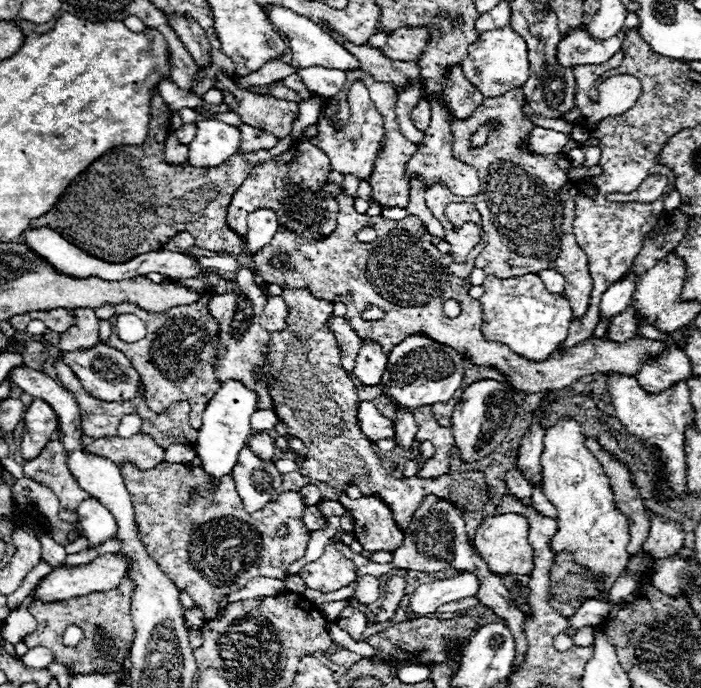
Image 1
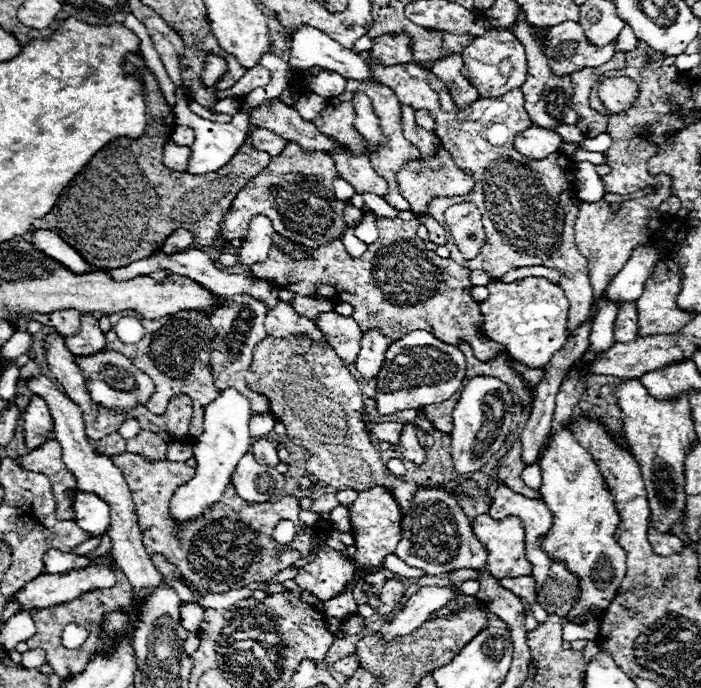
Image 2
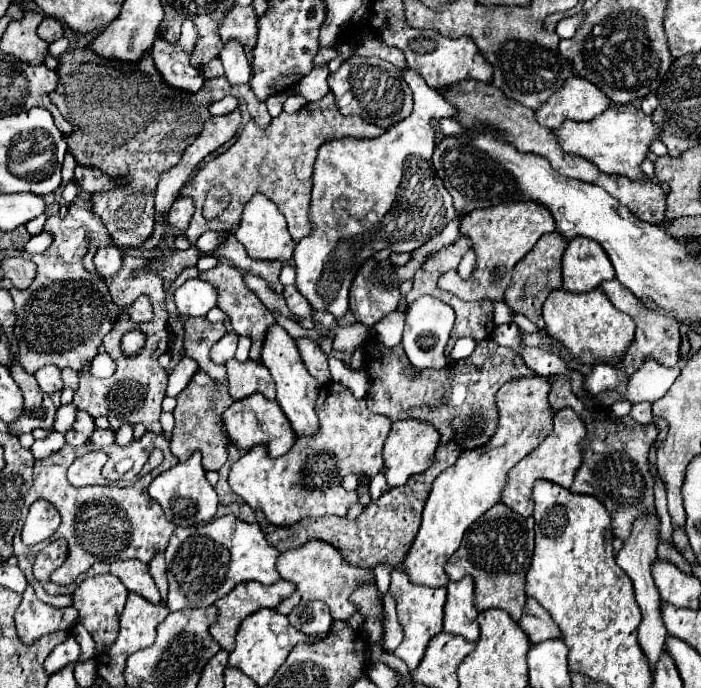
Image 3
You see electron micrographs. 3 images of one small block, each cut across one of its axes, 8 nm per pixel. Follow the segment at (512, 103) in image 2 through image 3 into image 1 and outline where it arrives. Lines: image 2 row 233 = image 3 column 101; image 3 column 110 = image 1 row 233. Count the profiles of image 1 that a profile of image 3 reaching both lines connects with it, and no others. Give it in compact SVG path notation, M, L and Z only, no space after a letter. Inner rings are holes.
M516 88L496 100L484 100L468 120L452 116L452 154L464 164L474 164L482 180L480 194L472 196L470 204L474 204L482 214L486 224L482 228L488 236L488 244L474 265L486 274L500 278L550 268L550 262L558 256L562 238L562 206L556 198L556 188L568 182L564 170L570 168L570 162L564 154L536 156L528 152L524 144L532 130L532 122L522 116L522 100L524 94ZM490 118L502 120L502 126L490 134L486 146L476 150L470 148L470 136Z

